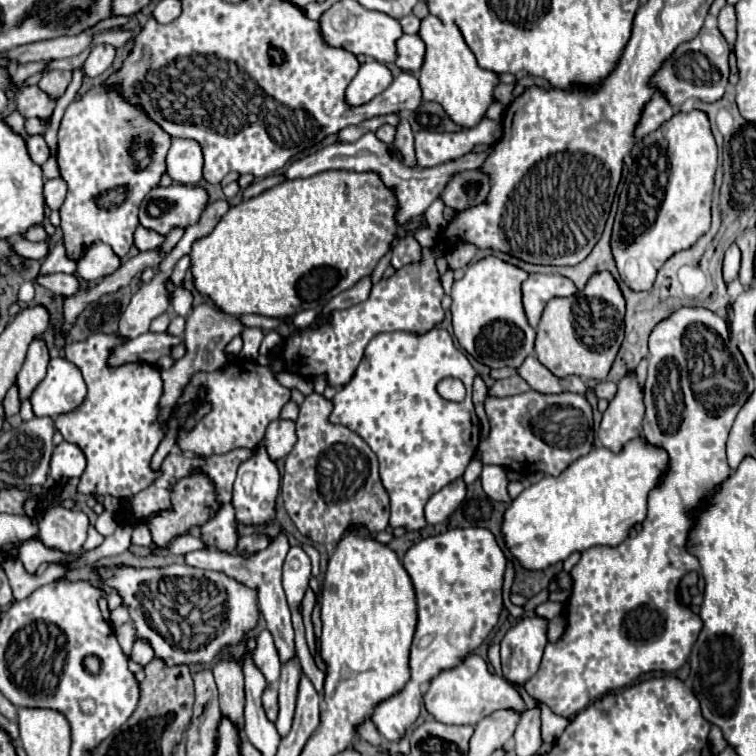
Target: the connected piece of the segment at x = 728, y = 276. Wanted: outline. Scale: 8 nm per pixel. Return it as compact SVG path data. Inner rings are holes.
M733 243L727 251L725 251L725 259L723 259L723 279L729 285L737 273L739 273L739 261L741 261L741 251L739 247Z

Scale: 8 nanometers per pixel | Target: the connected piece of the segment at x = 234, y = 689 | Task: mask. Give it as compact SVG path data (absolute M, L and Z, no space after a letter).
M219 661L213 665L215 683L219 687L221 715L227 717L237 729L243 729L245 717L245 691L243 691L243 671L237 661Z

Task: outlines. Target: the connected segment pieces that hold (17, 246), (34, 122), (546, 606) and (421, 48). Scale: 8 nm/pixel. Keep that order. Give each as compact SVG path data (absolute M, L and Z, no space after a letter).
M21 237L13 239L13 249L21 257L27 257L27 259L41 259L41 257L45 259L47 253L49 253L49 247L51 247L51 239L39 241L39 243L33 243L33 241L27 241L27 239L21 239Z
M25 119L27 135L43 135L51 125L51 119Z
M545 601L545 603L537 605L537 609L535 609L535 613L537 613L539 617L547 619L547 621L551 621L553 617L557 617L561 611L563 611L563 605L557 603L557 601Z
M403 35L397 41L397 53L399 53L399 57L397 57L395 65L403 71L417 73L425 59L425 43L419 35Z

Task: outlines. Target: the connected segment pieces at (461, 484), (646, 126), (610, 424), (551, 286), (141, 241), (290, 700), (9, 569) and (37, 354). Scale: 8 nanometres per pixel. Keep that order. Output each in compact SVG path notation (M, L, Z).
M461 477L455 479L453 483L445 485L425 505L427 523L437 525L437 523L443 523L445 519L449 519L451 513L465 501L465 495L467 495L467 485L465 485L465 481Z
M655 93L653 99L643 109L643 117L641 117L639 125L637 125L635 137L640 141L641 137L657 131L657 127L661 127L673 115L675 115L675 107L671 107L671 103L665 99L665 95Z
M623 377L619 381L619 391L603 413L601 429L597 432L599 441L609 451L623 451L625 443L641 435L643 423L643 389L633 377Z
M538 265L538 273L528 274L522 284L522 302L531 327L537 327L543 307L553 297L569 297L577 293L577 287L568 277L559 273L547 273L547 266Z
M137 227L137 231L133 233L133 241L135 241L135 247L139 251L149 251L149 249L155 249L163 243L163 235L157 235L155 231L149 231L145 227Z
M297 657L281 667L281 677L277 681L279 683L279 717L275 721L277 731L279 731L281 737L285 737L291 729L299 677L301 677L301 665L299 665Z
M13 559L13 561L5 561L3 563L3 569L9 577L9 583L11 583L11 589L13 589L13 597L15 601L21 601L25 599L27 595L31 595L37 587L41 587L45 581L41 581L43 577L41 575L29 575L21 561L19 559Z
M33 339L33 343L29 345L25 363L17 375L17 385L19 385L19 393L21 399L27 399L33 389L39 385L39 381L45 377L47 371L47 363L49 363L49 351L47 351L47 343L45 339Z

